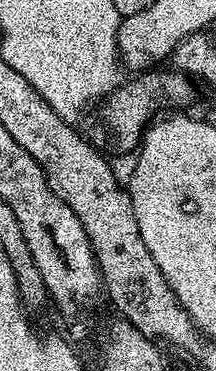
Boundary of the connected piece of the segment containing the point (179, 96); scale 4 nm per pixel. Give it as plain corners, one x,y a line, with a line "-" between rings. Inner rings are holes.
150,68
138,73
130,82
128,79
118,87
116,92
104,99
105,122
109,125
109,130
119,145
140,147
142,137
150,125
151,119
158,113
158,111
156,112
157,105
161,101
165,101
169,108
189,108
185,106
191,105
196,100
197,90
193,87
196,85
191,81
189,75
172,68
161,69
165,68

